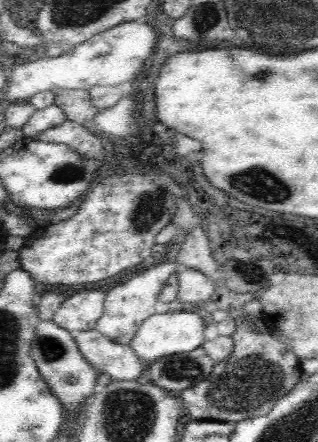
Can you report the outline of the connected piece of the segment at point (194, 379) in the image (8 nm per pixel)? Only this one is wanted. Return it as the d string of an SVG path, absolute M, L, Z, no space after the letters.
M200 346L192 352L165 356L145 367L146 380L171 394L198 386L212 376L213 360Z

